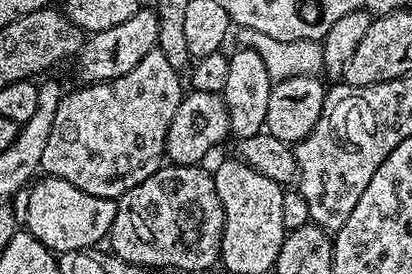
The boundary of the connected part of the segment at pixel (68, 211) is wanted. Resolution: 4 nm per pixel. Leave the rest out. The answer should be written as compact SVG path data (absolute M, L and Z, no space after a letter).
M44 176L40 182L35 181L29 189L29 200L27 214L24 221L26 230L31 233L36 240L42 242L49 251L59 254L61 252L85 251L92 244L96 243L98 237L107 237L109 230L113 226L114 216L117 213L116 200L98 198L96 195L88 195L85 191L72 186L65 179L57 176Z

